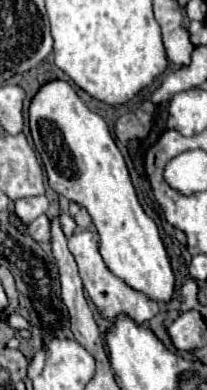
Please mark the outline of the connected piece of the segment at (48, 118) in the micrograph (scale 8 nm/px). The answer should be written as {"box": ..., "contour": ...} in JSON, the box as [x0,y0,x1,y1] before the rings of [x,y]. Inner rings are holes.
{"box":[28,79,174,305],"contour":[[[54,79],[44,83],[32,97],[28,125],[34,147],[42,157],[48,185],[58,195],[88,209],[100,235],[100,255],[106,267],[130,289],[146,293],[150,301],[158,301],[160,305],[170,303],[174,297],[174,273],[166,249],[156,223],[138,203],[124,157],[104,119],[92,113],[66,81]]]}

